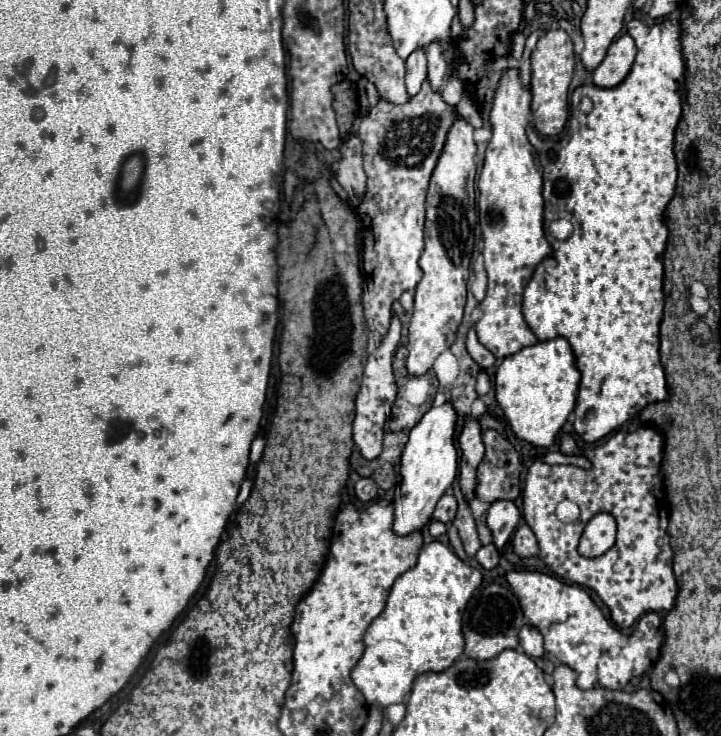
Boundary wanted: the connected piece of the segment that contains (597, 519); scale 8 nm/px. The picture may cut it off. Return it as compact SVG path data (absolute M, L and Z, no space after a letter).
M599 513L585 525L579 543L579 553L585 557L599 557L613 547L615 535L617 535L617 525L613 517L609 517L609 513Z

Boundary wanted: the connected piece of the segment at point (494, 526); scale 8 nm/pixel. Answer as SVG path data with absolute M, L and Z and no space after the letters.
M493 501L487 511L487 525L493 531L493 543L497 549L505 545L511 533L517 529L521 513L513 501Z

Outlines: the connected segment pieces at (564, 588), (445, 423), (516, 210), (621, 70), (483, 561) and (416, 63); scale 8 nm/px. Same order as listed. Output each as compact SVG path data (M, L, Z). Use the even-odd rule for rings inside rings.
M511 571L507 573L507 583L517 593L527 621L543 635L545 651L577 671L577 687L581 689L623 689L633 677L643 675L659 657L663 631L657 613L645 613L633 635L625 635L605 619L589 593L579 585L569 585L533 571Z
M447 401L439 407L433 405L421 417L421 421L411 429L409 441L405 443L400 461L399 472L403 481L397 485L394 491L393 529L397 535L407 535L415 529L423 529L425 523L431 519L437 501L455 481L457 459L459 459L457 449L455 449L455 441L453 441L455 421L457 421L457 411ZM396 493L401 493L401 496L396 497Z
M505 69L501 73L493 107L489 113L489 123L493 129L493 137L487 145L487 155L485 163L477 181L479 187L479 221L481 221L481 231L483 231L483 257L485 257L485 271L489 277L489 287L487 295L481 303L483 317L477 321L477 337L481 345L485 345L495 357L503 359L507 355L517 353L523 347L535 345L537 337L529 329L529 325L523 319L521 313L521 295L525 285L529 283L529 277L533 275L533 269L541 263L545 255L551 253L551 245L545 239L543 233L543 201L541 201L541 173L535 165L535 149L529 143L525 129L529 123L529 113L531 113L531 91L529 87L523 85L521 71L519 69Z
M629 35L617 37L611 43L601 65L597 69L593 69L593 83L601 85L605 89L609 89L609 85L617 85L617 81L621 81L621 77L625 77L625 73L629 73L635 55L637 55L635 41Z
M489 543L489 545L483 545L483 547L477 551L475 559L479 561L481 567L485 567L485 569L493 569L493 567L499 563L499 553L497 553L495 545Z
M415 49L407 59L405 59L405 69L407 69L407 89L409 95L417 95L421 89L423 79L427 77L427 59L425 59L425 51L423 49Z

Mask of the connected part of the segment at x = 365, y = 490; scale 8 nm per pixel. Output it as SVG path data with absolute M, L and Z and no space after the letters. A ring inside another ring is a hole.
M363 477L355 483L355 495L361 499L361 501L371 501L375 499L379 493L379 487L377 483L371 479L371 477Z

